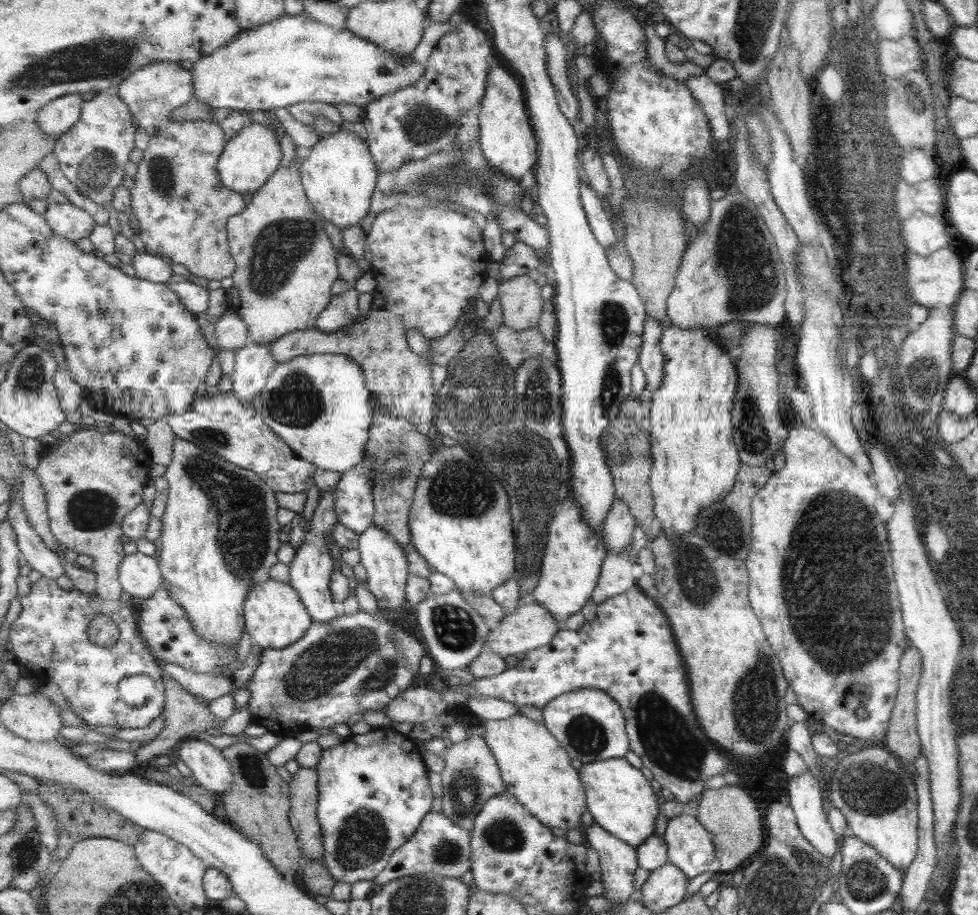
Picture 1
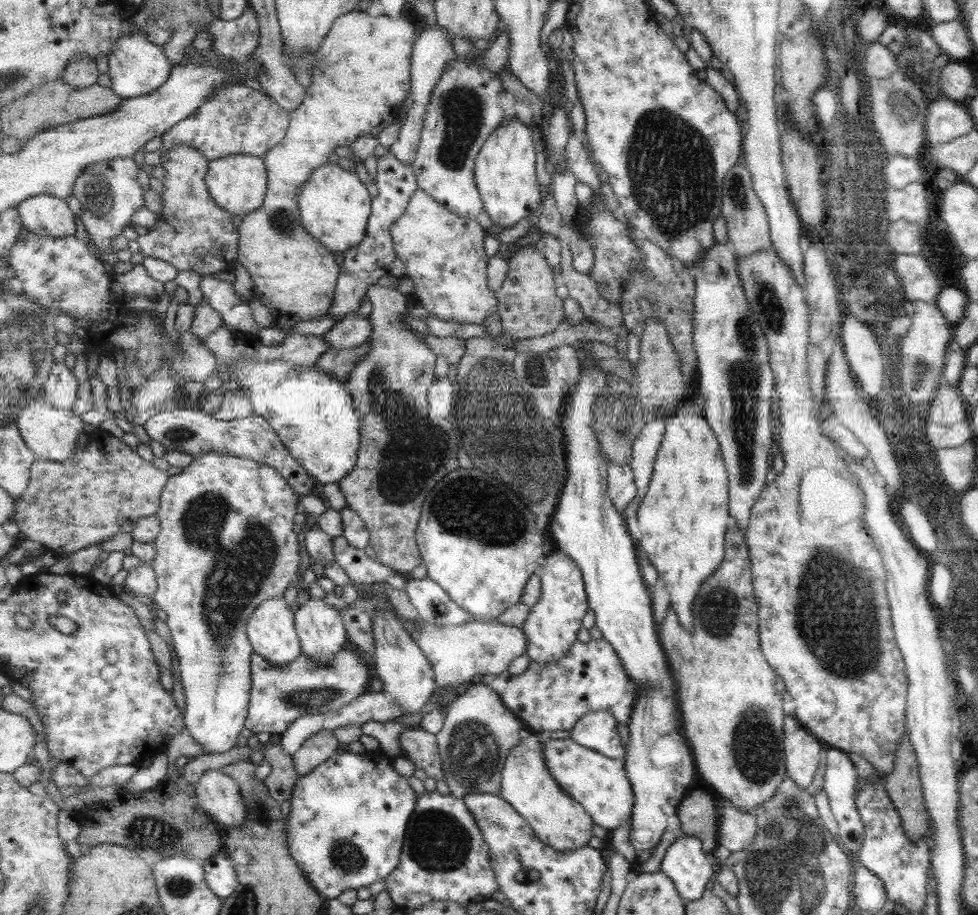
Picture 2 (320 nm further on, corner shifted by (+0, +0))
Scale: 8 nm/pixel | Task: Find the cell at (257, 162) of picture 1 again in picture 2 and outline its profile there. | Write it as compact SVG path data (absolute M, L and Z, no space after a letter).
M234 154L210 162L206 183L211 196L231 214L247 217L264 205L268 194L268 168L264 157Z

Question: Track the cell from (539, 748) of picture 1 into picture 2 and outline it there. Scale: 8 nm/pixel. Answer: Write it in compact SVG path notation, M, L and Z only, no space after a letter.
M525 732L522 741L508 757L503 771L500 796L518 809L530 822L531 828L534 828L539 838L559 851L588 846L589 840L594 837L594 818L550 772L550 767L546 764L543 735L538 732Z

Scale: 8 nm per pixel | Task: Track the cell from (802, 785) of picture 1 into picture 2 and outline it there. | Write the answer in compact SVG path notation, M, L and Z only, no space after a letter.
M797 720L797 725L794 726L792 732L782 732L782 745L784 750L784 769L786 776L789 777L795 784L804 791L810 791L810 782L813 778L813 772L817 768L817 761L819 760L819 741L814 735L811 735L806 729L801 727Z

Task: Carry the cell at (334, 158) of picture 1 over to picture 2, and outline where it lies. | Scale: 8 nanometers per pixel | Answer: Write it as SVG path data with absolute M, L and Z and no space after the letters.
M327 163L317 168L311 178L299 187L297 203L301 208L302 225L333 253L344 254L366 239L372 213L372 198L367 184L359 180L357 173L341 168L338 163Z

